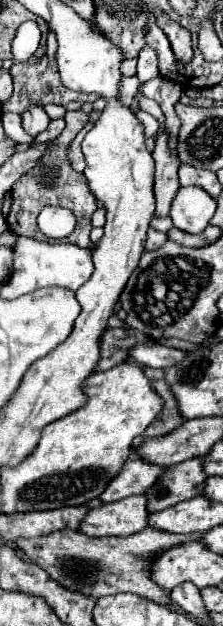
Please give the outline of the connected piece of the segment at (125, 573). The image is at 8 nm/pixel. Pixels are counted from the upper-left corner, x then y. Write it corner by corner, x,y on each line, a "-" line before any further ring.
150,527
128,537
102,537
102,539
90,539
74,529
62,529
38,539
18,539
16,545
24,551
24,555
30,561
38,563
52,579
56,579
70,591
82,591
92,597
104,597
114,593
136,593
162,605
174,605
172,599
168,599
168,595
158,585
154,585
152,579
148,579
150,559
152,555
164,551
166,547
198,539
200,533
166,535
164,531
154,531

